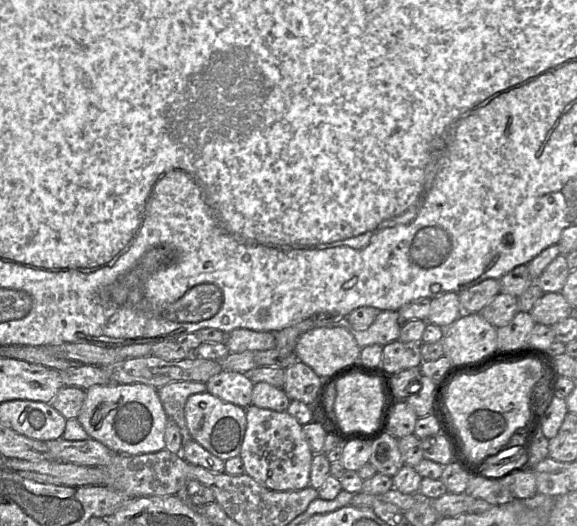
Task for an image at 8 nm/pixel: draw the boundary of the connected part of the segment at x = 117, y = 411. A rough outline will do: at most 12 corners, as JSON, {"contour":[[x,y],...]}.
{"contour":[[91,386],[76,419],[131,456],[165,449],[156,388]]}

